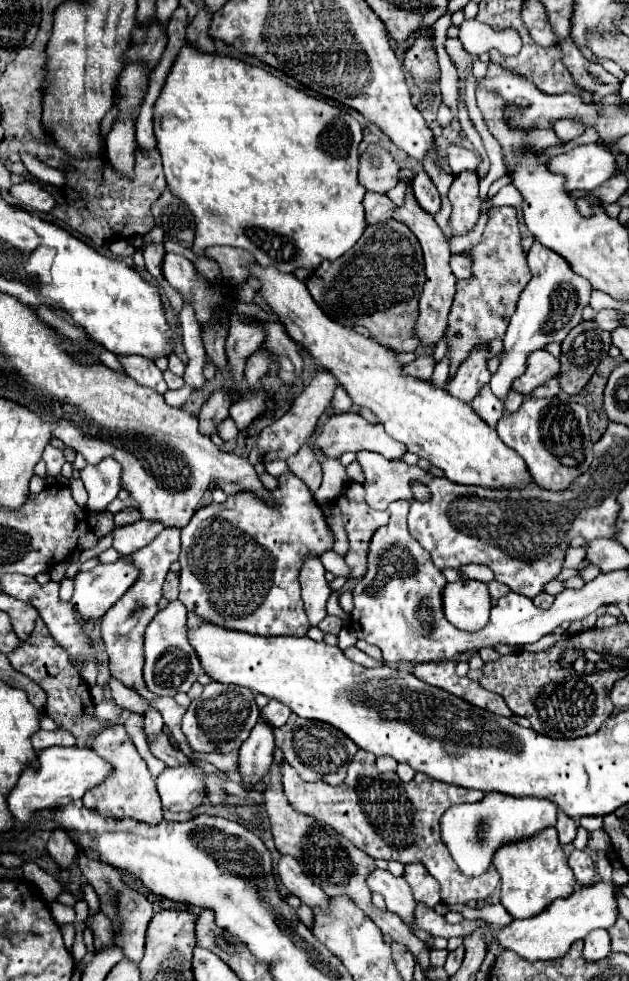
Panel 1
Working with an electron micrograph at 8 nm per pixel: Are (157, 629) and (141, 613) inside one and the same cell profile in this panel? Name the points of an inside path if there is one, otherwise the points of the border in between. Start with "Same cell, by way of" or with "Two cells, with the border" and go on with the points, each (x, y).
Two cells, with the border (154, 694), (150, 690), (145, 689), (143, 679), (144, 642), (146, 628), (159, 610)

